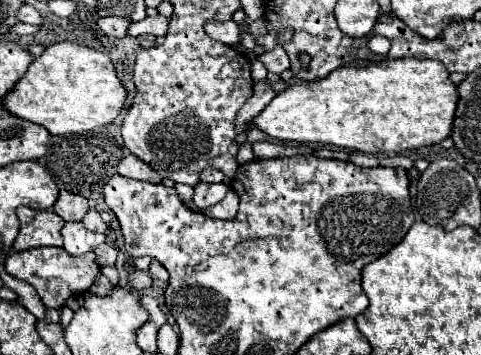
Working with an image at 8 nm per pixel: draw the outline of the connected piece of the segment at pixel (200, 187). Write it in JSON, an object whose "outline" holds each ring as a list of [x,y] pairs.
{"outline":[[[198,182],[194,186],[194,198],[192,200],[194,200],[194,204],[200,210],[204,210],[204,208],[208,208],[212,204],[218,204],[226,196],[228,190],[230,188],[226,184],[206,184],[206,182]]]}

